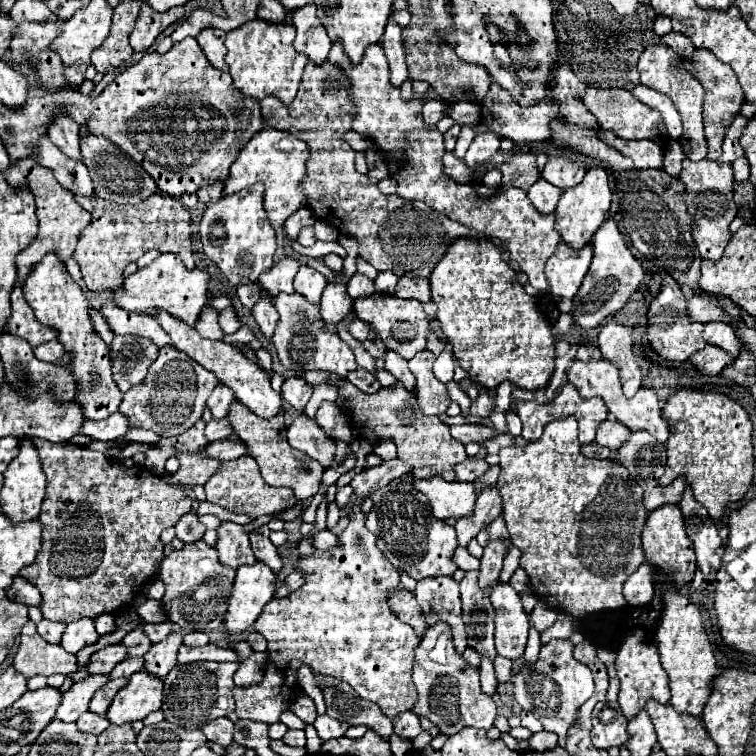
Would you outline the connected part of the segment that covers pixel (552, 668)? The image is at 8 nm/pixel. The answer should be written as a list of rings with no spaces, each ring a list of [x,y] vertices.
[[[553,640],[541,648],[539,660],[533,666],[519,666],[513,674],[515,684],[515,700],[535,714],[535,718],[543,724],[547,732],[555,732],[559,736],[557,746],[565,748],[567,730],[577,722],[579,708],[593,694],[593,676],[585,664],[573,658],[573,642],[571,640]]]

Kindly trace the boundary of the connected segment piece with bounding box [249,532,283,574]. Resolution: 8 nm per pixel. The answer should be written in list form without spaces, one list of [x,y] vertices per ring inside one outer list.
[[[251,532],[249,538],[251,538],[251,548],[253,548],[255,558],[259,562],[263,562],[263,564],[269,564],[269,568],[275,574],[279,574],[281,568],[283,568],[283,562],[281,562],[281,558],[277,554],[277,548],[271,544],[271,540],[261,536],[261,534],[255,534],[255,532]]]

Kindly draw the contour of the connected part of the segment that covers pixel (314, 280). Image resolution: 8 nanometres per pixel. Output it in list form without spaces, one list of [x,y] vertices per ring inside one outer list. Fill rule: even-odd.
[[[301,266],[295,276],[295,282],[293,282],[295,292],[305,296],[311,304],[319,304],[319,298],[321,298],[321,292],[325,286],[327,286],[325,276],[309,266]]]

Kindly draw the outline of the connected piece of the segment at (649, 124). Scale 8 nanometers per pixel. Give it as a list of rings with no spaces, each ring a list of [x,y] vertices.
[[[589,86],[585,90],[583,102],[587,106],[587,110],[599,120],[599,126],[603,130],[613,132],[619,138],[625,140],[653,140],[659,146],[665,146],[665,140],[669,140],[669,136],[665,136],[665,124],[661,120],[661,114],[645,104],[641,104],[629,90],[625,88],[593,88]]]

